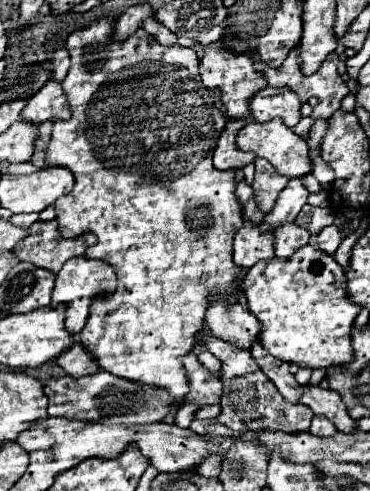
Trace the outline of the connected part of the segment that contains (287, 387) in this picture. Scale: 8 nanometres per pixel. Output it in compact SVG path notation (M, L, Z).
M255 341L255 345L251 345L251 355L255 359L255 363L261 367L261 371L265 375L269 375L275 383L275 387L279 389L279 393L287 399L287 401L299 401L299 393L301 393L301 387L299 383L295 381L295 377L289 373L289 365L271 357L261 345L259 341Z

